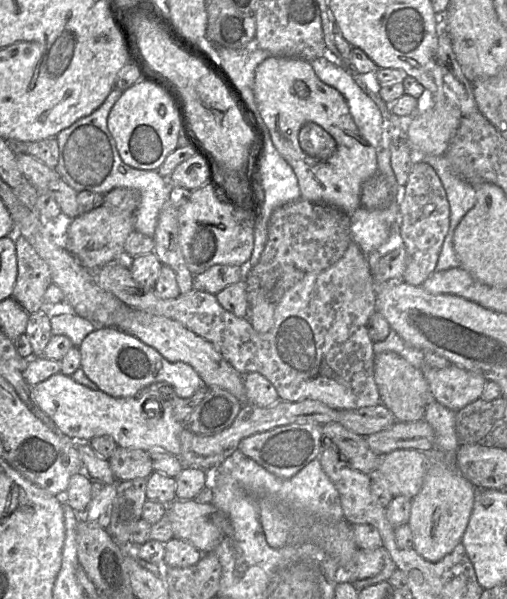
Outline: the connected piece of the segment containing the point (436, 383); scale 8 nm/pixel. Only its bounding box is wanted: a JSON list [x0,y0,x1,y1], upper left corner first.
[420,364,487,412]

